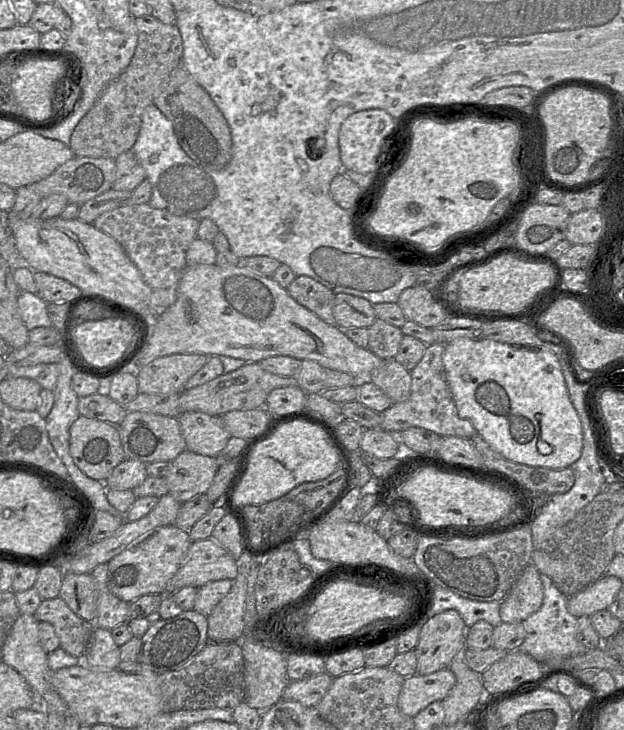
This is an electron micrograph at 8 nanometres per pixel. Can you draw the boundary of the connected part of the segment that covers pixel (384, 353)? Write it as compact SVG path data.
M377 318L368 328L368 349L381 359L394 359L402 338L401 328Z

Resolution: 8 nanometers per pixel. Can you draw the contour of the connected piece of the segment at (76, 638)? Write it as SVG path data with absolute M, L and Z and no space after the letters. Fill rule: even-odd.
M59 596L42 600L33 615L39 622L46 621L54 626L63 650L83 658L94 630L93 622L75 614Z

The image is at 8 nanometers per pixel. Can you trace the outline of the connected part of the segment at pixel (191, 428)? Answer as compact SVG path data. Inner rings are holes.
M183 412L178 417L186 449L208 457L218 457L231 435L223 426L221 416L202 412Z

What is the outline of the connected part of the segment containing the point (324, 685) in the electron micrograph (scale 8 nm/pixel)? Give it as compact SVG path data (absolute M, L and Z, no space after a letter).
M327 672L298 681L290 681L282 699L296 701L306 707L314 707L324 697L331 686L333 677Z

